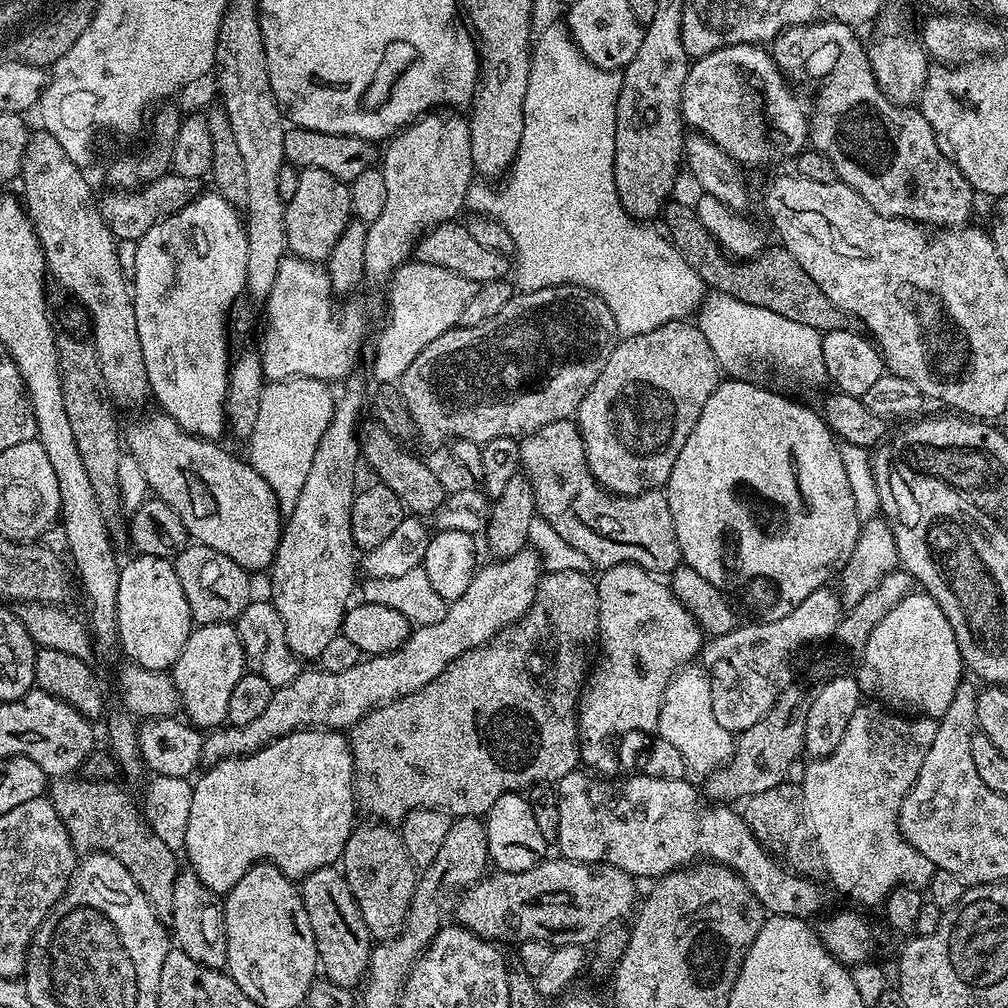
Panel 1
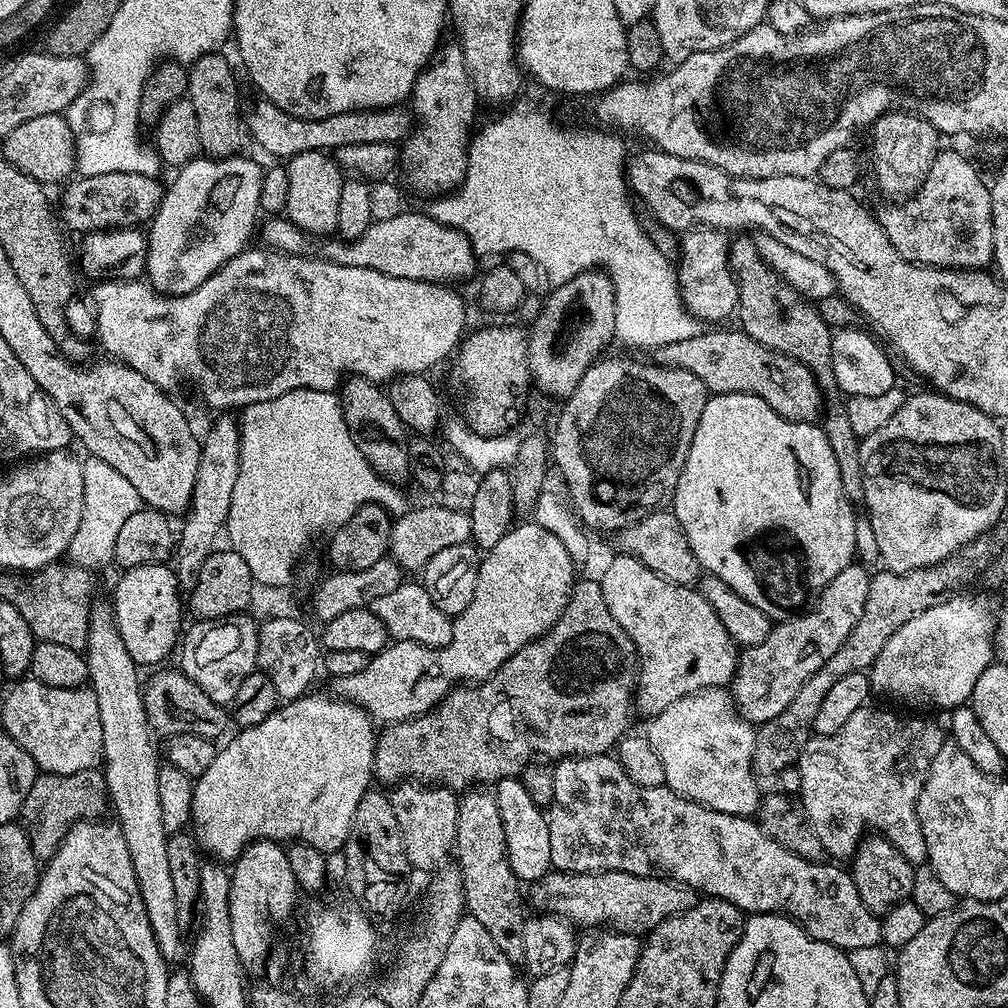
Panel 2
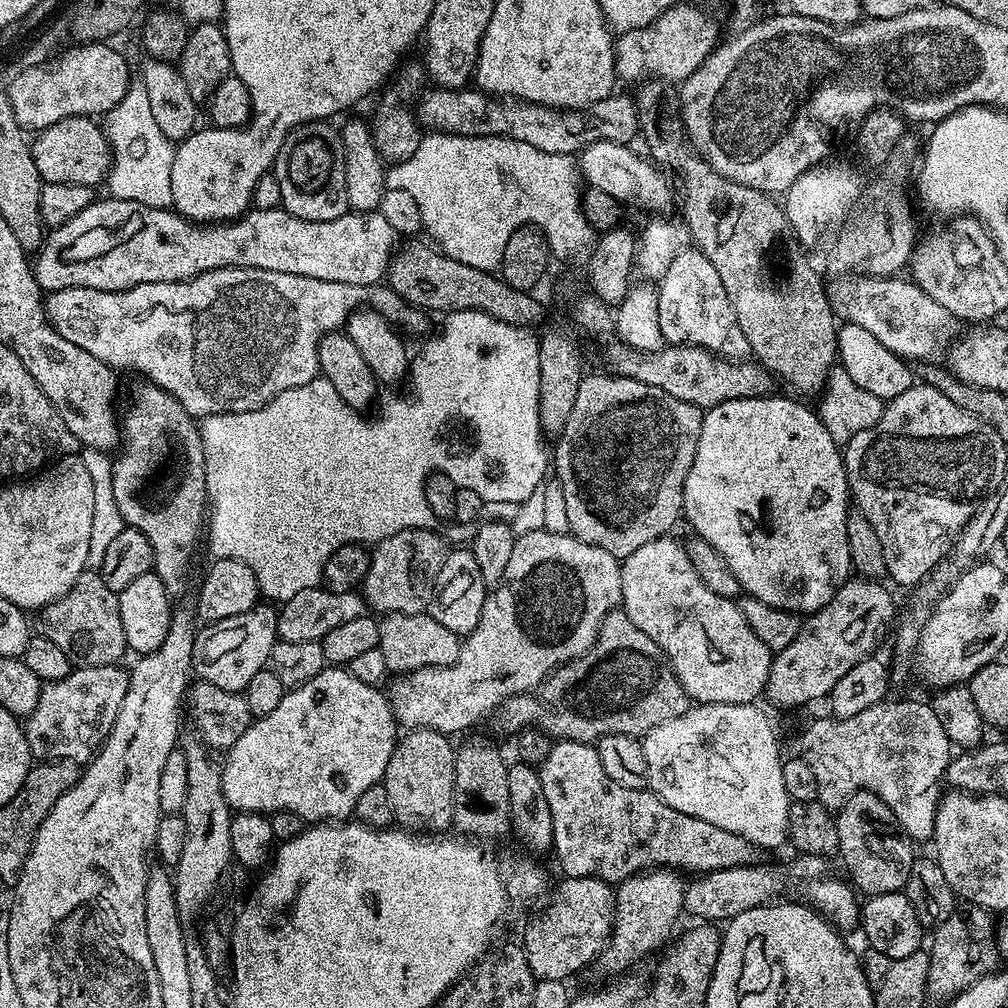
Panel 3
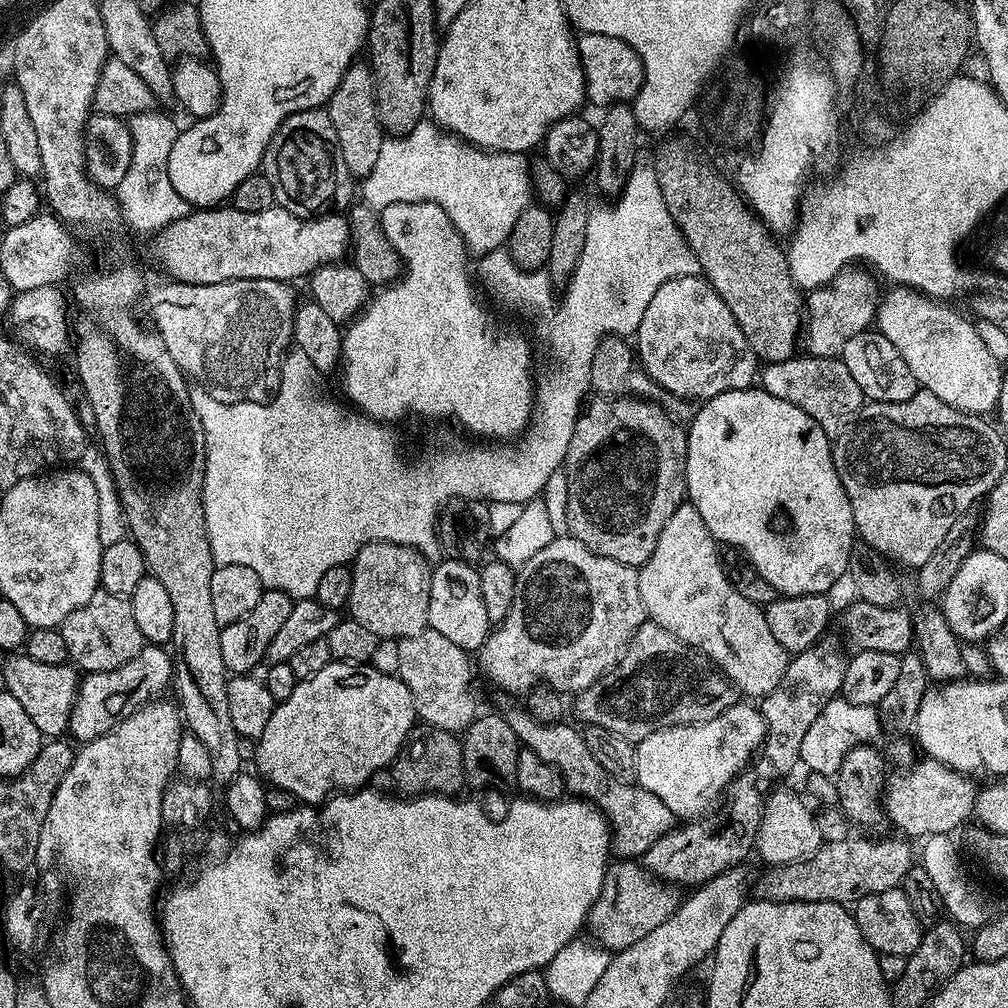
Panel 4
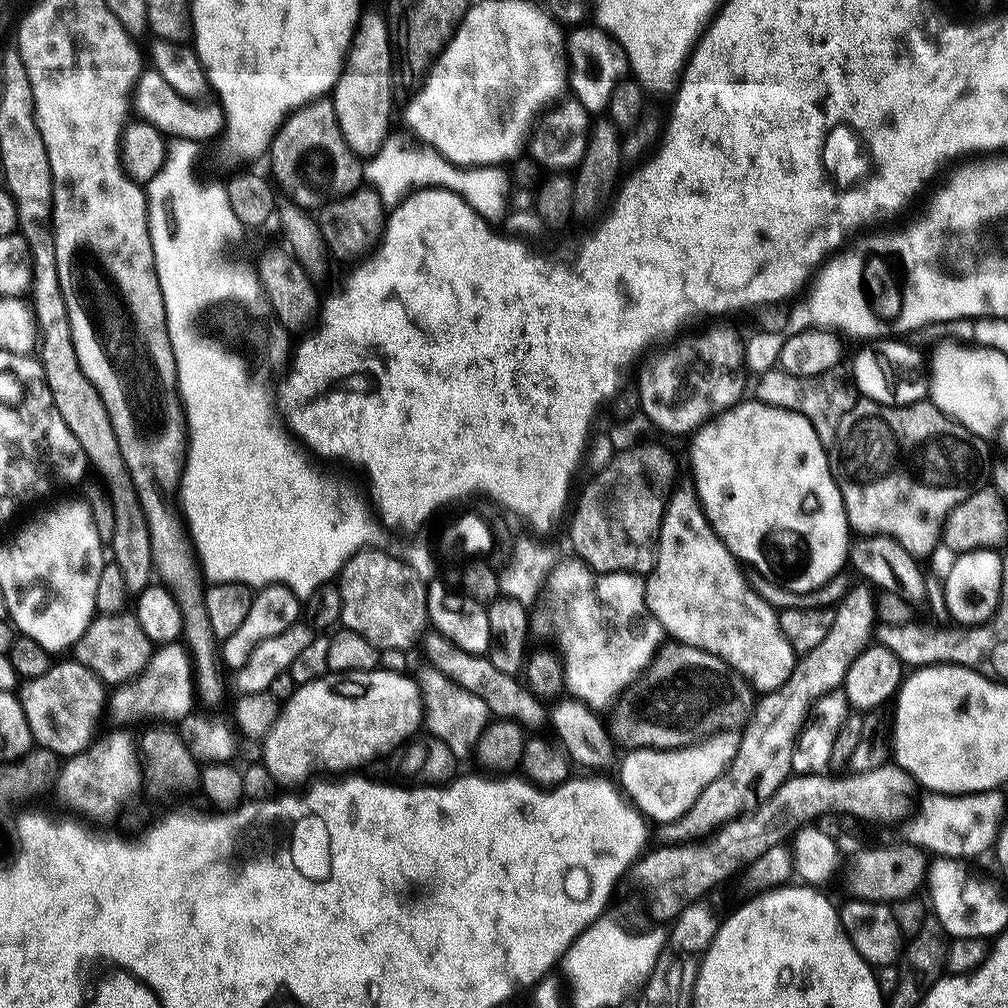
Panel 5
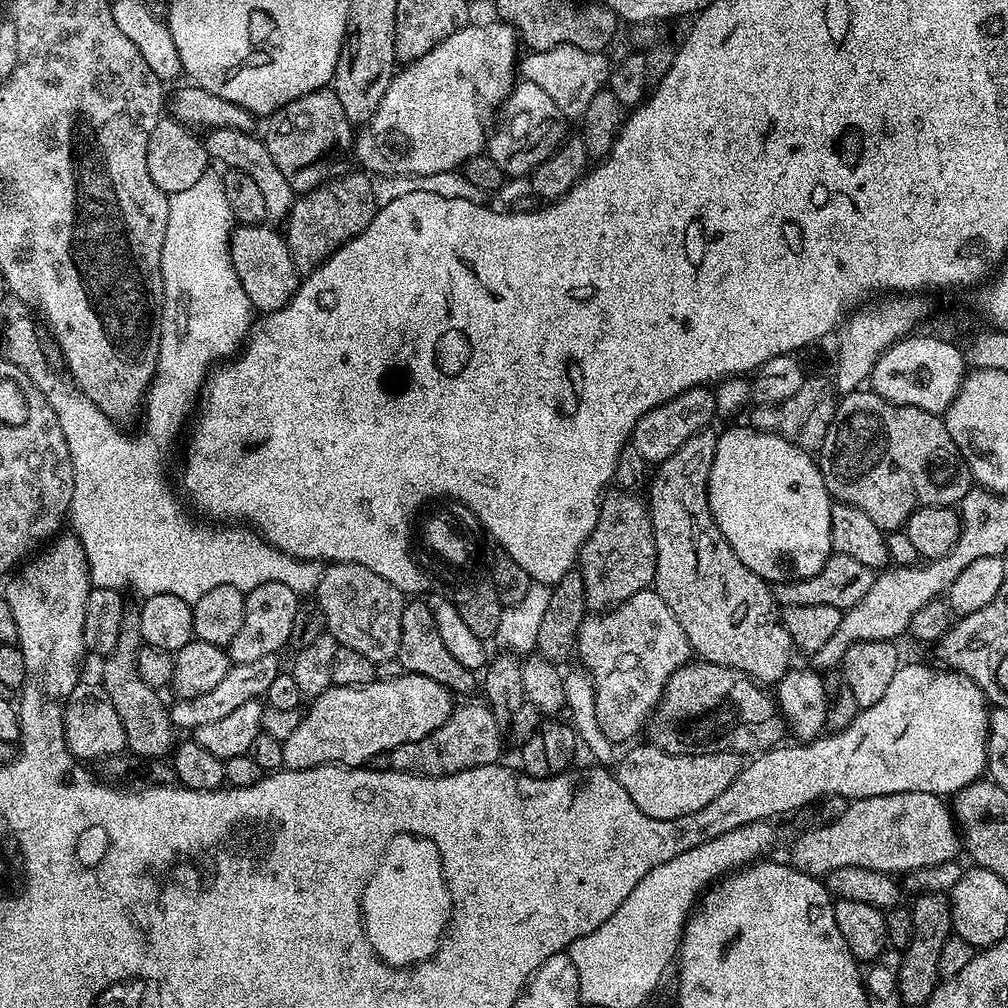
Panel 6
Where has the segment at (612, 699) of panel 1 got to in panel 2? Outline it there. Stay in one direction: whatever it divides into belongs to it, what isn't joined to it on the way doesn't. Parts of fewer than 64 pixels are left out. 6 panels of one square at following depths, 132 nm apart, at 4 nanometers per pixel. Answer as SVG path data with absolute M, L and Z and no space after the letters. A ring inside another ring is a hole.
M623 554L616 555L614 562L610 562L609 568L606 569L606 574L602 574L602 578L598 583L602 590L602 598L606 598L606 606L610 610L610 614L614 614L618 626L622 626L622 630L626 630L626 634L636 644L636 654L638 657L638 708L639 711L641 708L645 712L645 717L657 716L662 710L666 710L666 706L670 706L670 702L678 702L678 698L683 696L693 696L694 693L703 692L706 688L724 688L731 685L732 677L736 675L738 645L732 640L726 630L726 626L722 624L722 618L718 618L718 614L714 614L714 606L710 606L710 602L706 602L706 598L702 598L699 590L692 586L670 582L666 578L651 572L636 557Z

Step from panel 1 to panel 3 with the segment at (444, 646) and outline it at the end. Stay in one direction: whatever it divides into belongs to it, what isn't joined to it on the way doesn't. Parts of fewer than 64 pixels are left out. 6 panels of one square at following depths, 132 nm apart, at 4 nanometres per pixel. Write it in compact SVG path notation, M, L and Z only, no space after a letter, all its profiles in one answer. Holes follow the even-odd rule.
M541 530L517 535L506 572L499 584L485 595L482 618L478 618L478 626L463 637L458 658L450 666L419 668L397 675L393 679L396 681L386 688L388 705L397 721L408 730L429 728L445 734L464 732L483 716L491 712L493 715L512 696L537 688L558 666L589 652L606 614L621 607L620 566L617 557L571 534Z

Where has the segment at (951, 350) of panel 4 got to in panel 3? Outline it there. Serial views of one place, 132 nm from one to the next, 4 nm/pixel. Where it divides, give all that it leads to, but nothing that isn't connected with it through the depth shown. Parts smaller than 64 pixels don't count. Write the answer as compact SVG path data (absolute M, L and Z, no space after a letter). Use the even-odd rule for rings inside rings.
M844 274L833 284L829 283L827 289L832 311L844 324L862 326L862 330L874 334L886 350L905 361L935 361L949 351L957 335L952 315L942 310L942 306L938 306L938 302L911 279Z

